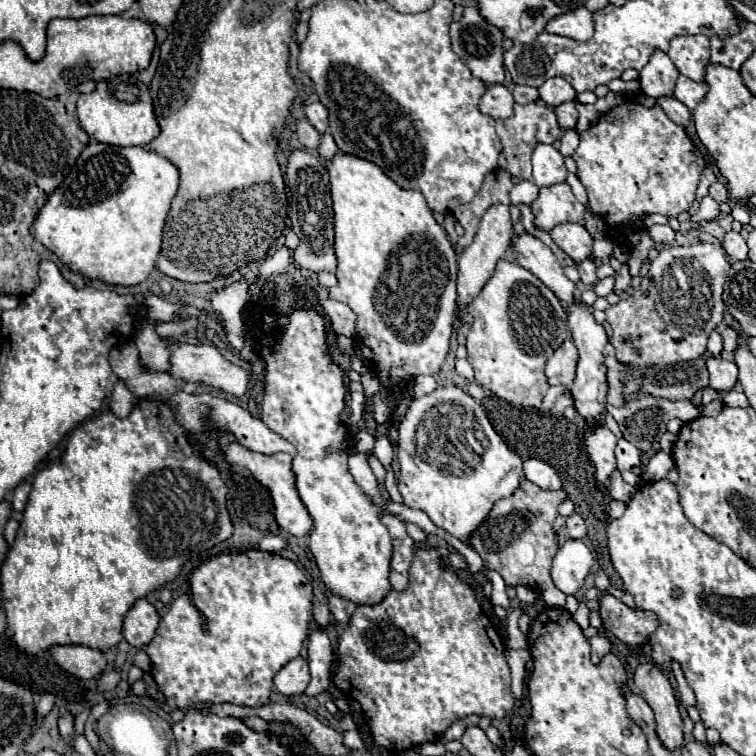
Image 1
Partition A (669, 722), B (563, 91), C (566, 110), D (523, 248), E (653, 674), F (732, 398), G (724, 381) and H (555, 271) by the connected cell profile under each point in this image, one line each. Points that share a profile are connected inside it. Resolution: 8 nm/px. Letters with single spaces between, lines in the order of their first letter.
A E
B
C
D H
F
G

